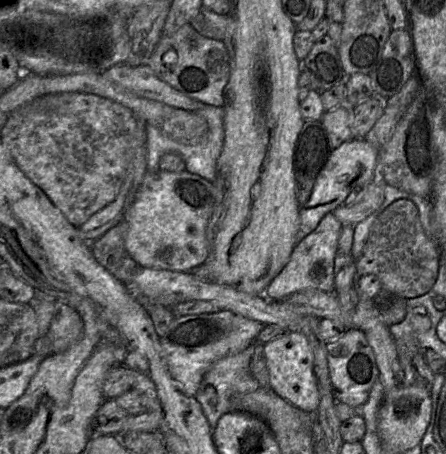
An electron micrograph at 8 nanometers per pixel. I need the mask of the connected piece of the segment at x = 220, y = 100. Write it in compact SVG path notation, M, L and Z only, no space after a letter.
M188 23L174 34L162 33L146 64L178 92L202 104L223 108L232 70L231 53L223 40L205 37Z

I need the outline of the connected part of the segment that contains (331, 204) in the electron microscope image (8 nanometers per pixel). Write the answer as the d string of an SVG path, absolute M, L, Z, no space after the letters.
M353 138L331 151L327 162L316 177L315 185L307 203L299 210L300 227L297 243L318 226L322 218L337 207L344 205L353 190L362 190L378 176L379 151L364 139Z

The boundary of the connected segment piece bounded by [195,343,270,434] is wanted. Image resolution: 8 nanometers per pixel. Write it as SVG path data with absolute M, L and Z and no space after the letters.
M252 343L245 350L228 355L211 366L205 373L195 397L202 406L212 434L223 414L235 412L234 402L231 398L239 400L244 394L254 392L258 388L270 389L269 372L262 344Z

